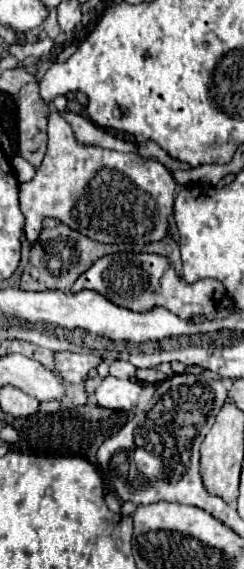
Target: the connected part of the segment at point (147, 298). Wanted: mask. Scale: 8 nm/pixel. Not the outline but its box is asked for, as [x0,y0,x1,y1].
[71,254,227,320]

